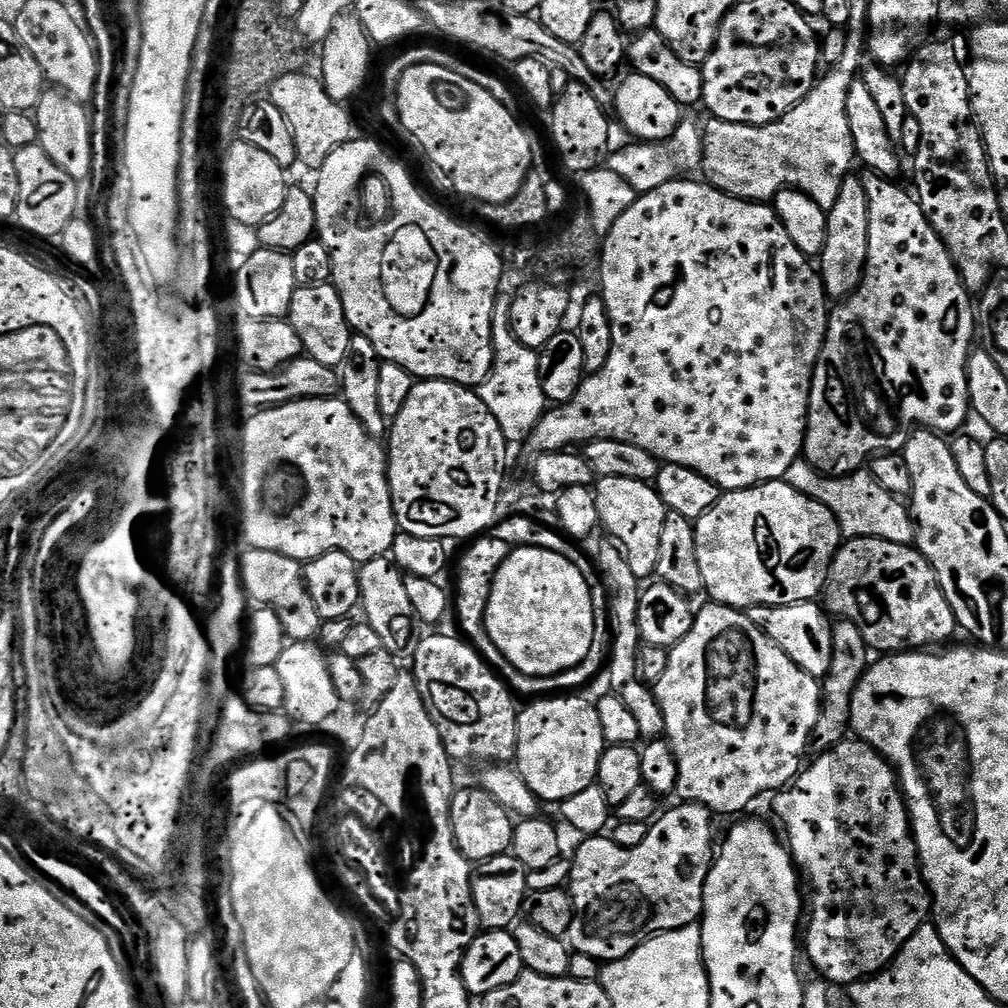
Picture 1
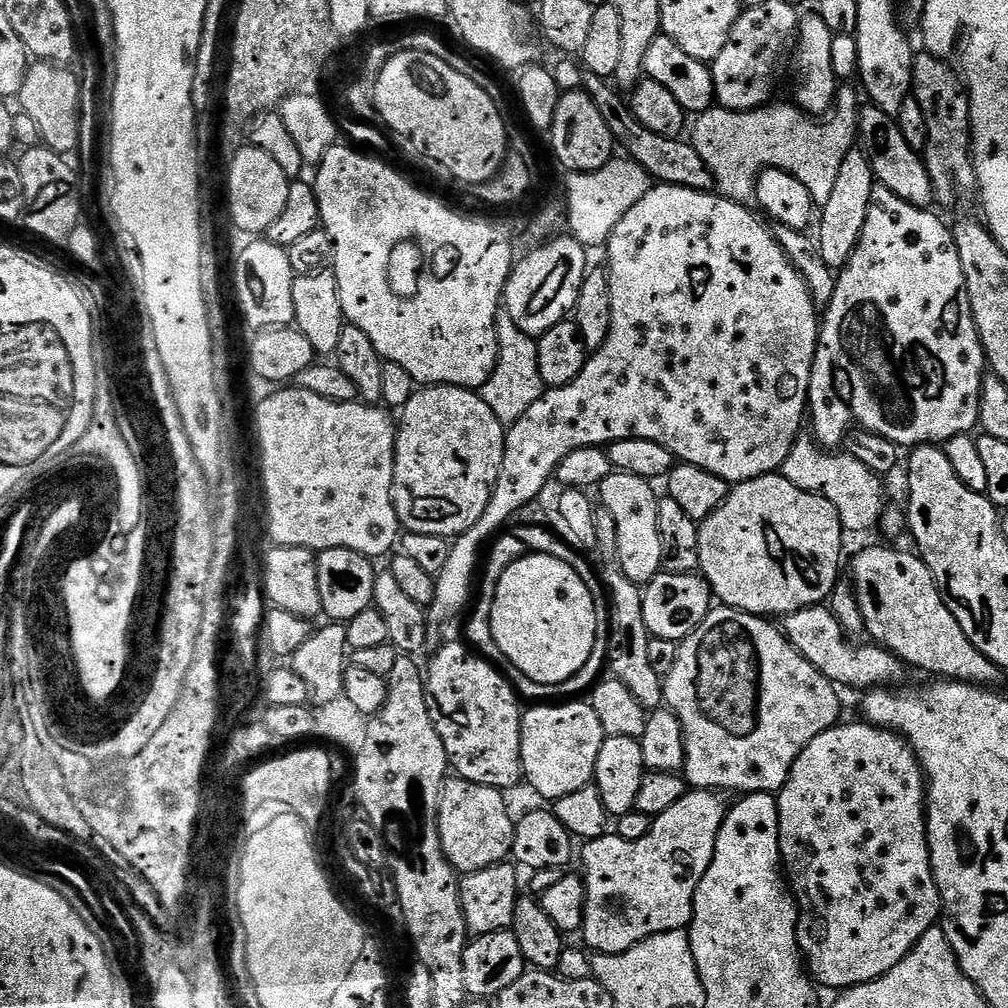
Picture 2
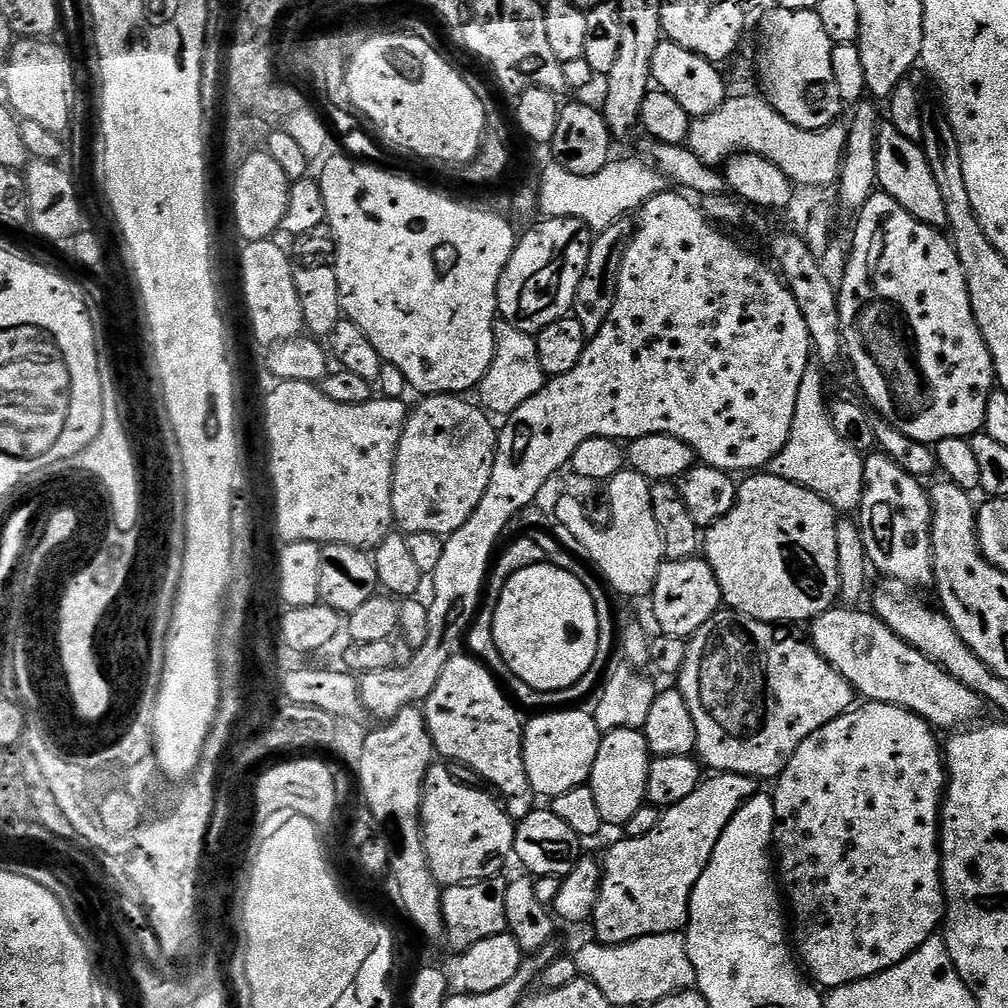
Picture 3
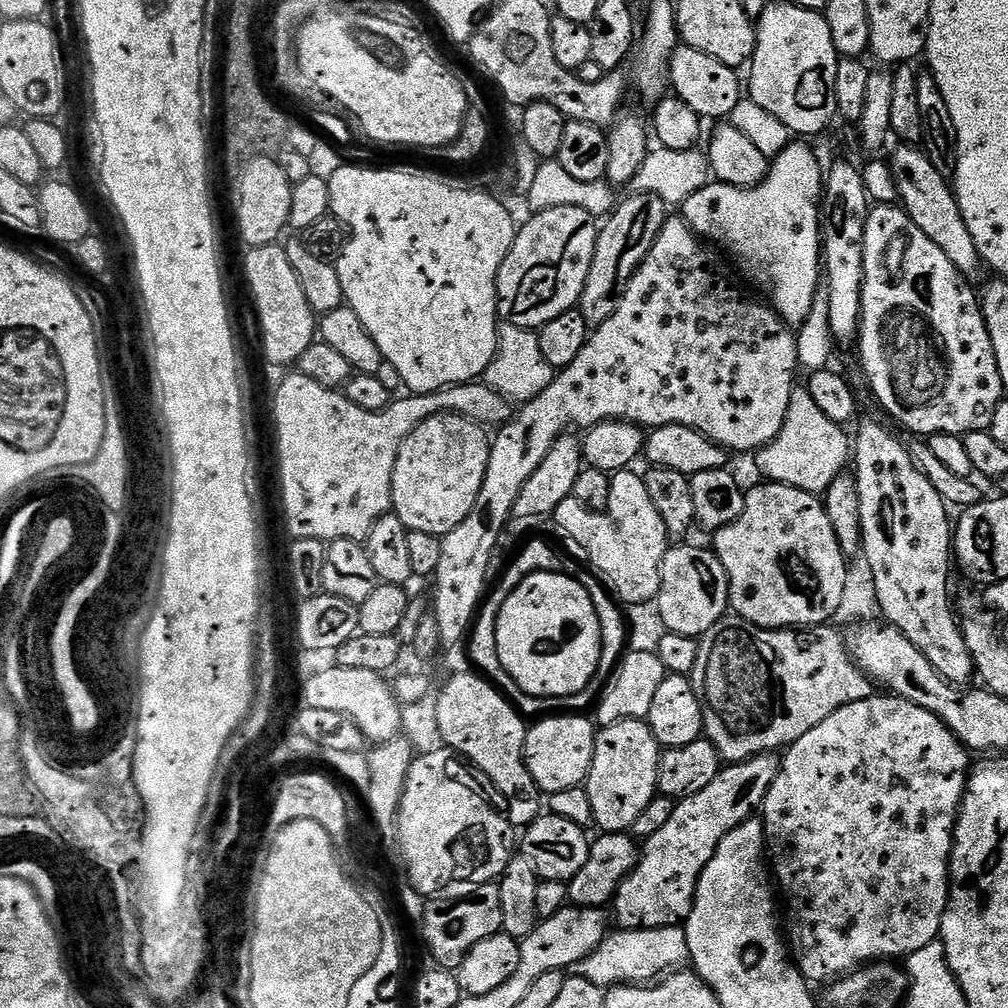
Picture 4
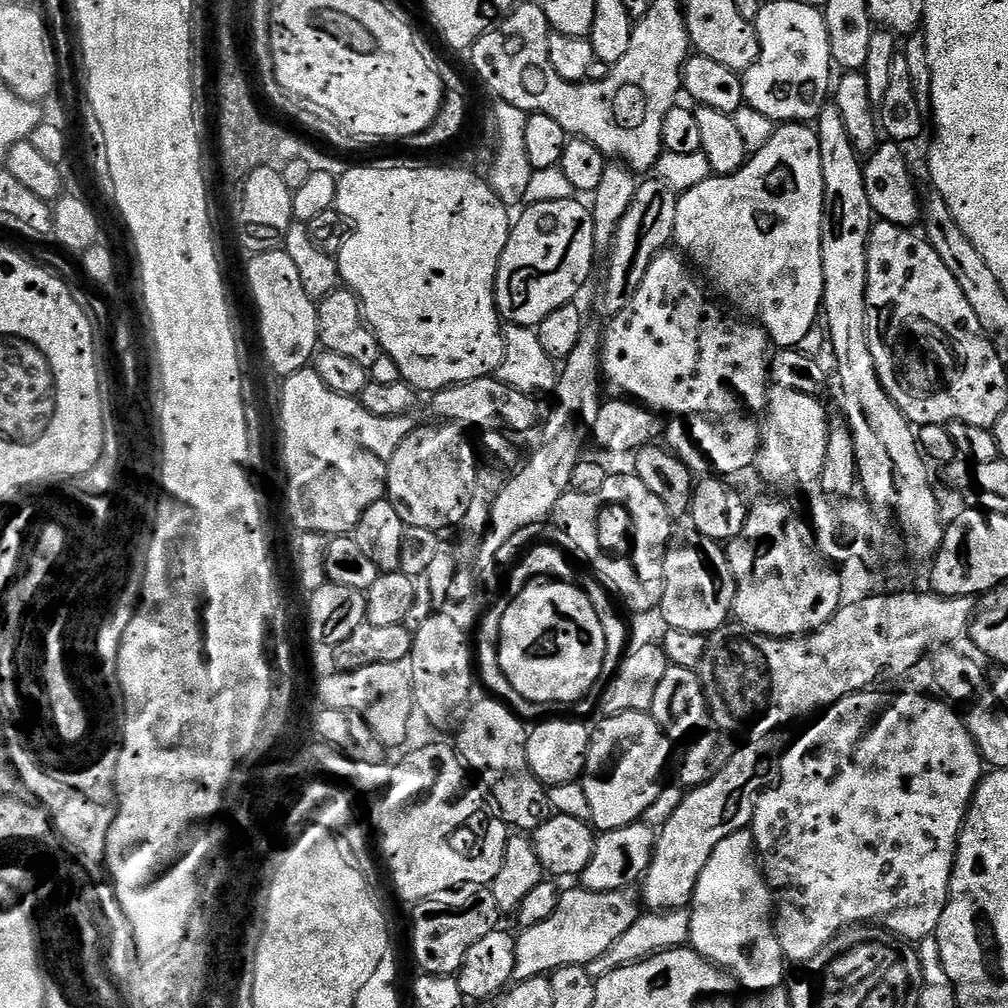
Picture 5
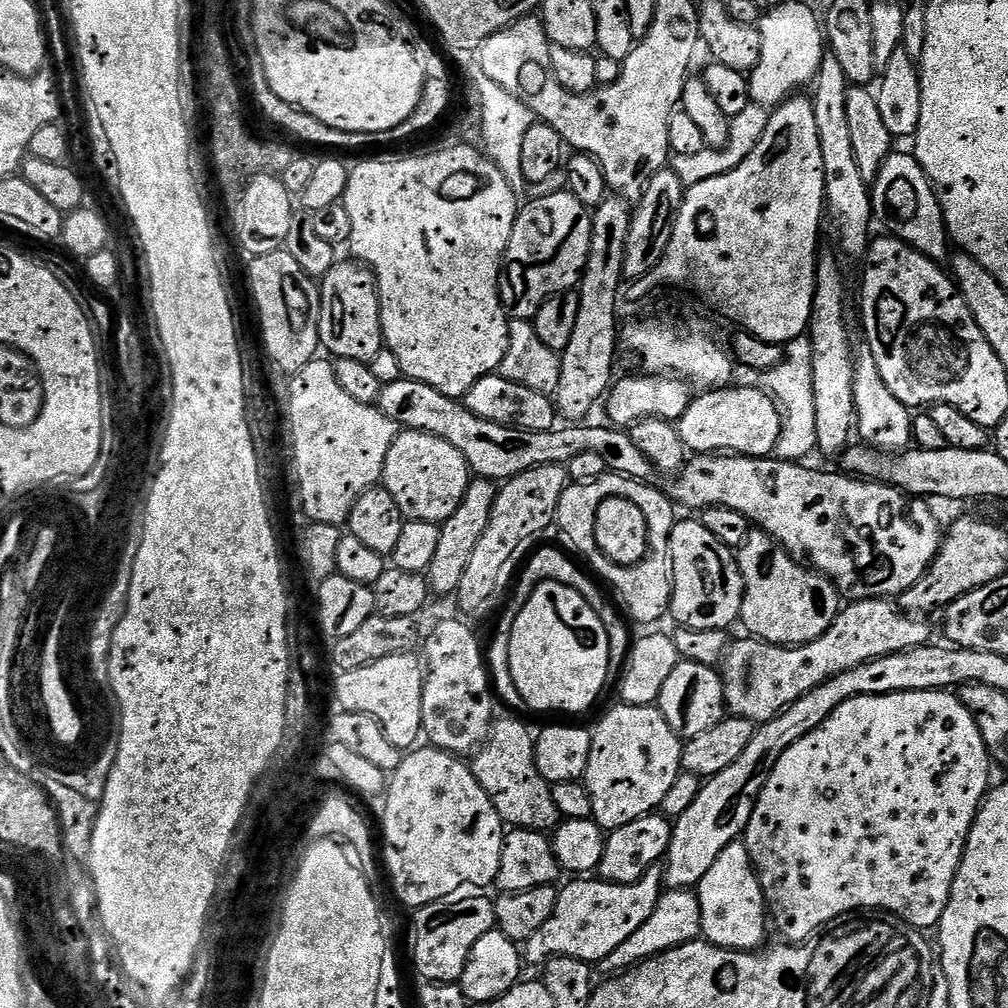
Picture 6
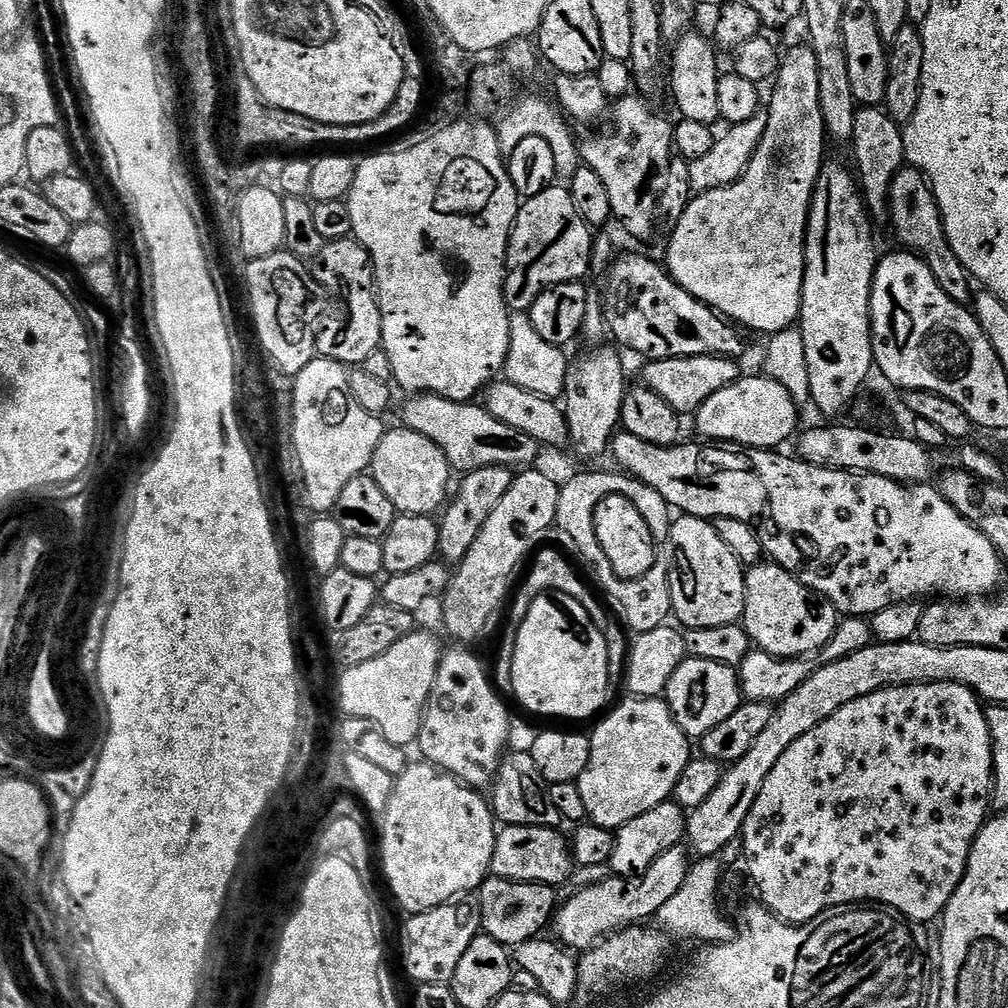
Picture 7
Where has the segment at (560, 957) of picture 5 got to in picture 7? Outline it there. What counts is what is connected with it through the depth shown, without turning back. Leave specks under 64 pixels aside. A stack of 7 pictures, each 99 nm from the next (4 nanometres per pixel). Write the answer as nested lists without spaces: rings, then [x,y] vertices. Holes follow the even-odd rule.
[[[678,843],[666,850],[666,854],[662,854],[662,858],[658,858],[658,862],[654,862],[654,866],[650,866],[650,870],[637,879],[607,878],[574,893],[554,913],[555,939],[569,950],[587,950],[595,948],[614,932],[651,921],[656,912],[662,910],[662,906],[666,906],[666,902],[670,902],[678,890],[682,890],[682,882],[686,882],[690,867],[688,856],[689,849],[683,843]]]

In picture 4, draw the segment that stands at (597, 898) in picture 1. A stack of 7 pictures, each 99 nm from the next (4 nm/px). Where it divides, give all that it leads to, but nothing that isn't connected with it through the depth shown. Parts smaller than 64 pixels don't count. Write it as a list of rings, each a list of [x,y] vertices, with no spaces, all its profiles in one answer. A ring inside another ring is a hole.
[[[763,752],[761,756],[751,756],[748,760],[729,763],[721,767],[718,778],[706,786],[706,790],[698,790],[690,798],[679,801],[673,807],[670,814],[670,822],[658,830],[650,839],[643,841],[642,851],[636,861],[636,868],[620,883],[610,908],[616,911],[616,920],[621,929],[625,928],[674,928],[683,925],[688,915],[692,913],[692,901],[696,898],[696,883],[700,881],[700,875],[704,868],[714,858],[722,838],[734,830],[743,820],[749,819],[752,812],[761,807],[774,782],[774,778],[780,772],[779,755]]]

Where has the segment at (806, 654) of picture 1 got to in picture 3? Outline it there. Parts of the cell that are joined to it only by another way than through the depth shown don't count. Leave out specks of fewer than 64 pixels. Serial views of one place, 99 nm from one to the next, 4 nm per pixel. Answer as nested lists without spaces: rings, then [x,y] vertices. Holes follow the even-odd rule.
[[[833,606],[823,612],[821,616],[811,621],[810,643],[819,650],[822,658],[826,658],[826,662],[830,662],[835,672],[842,674],[842,678],[846,678],[846,682],[850,682],[859,695],[860,692],[864,695],[865,701],[893,704],[910,710],[936,730],[941,730],[940,728],[960,730],[965,726],[975,725],[981,719],[979,716],[986,711],[986,705],[981,696],[974,694],[974,690],[966,690],[962,682],[950,678],[950,674],[946,674],[944,669],[937,666],[930,658],[926,658],[919,650],[911,648],[906,641],[898,638],[898,634],[888,629],[871,611],[856,611],[860,610],[852,606]]]

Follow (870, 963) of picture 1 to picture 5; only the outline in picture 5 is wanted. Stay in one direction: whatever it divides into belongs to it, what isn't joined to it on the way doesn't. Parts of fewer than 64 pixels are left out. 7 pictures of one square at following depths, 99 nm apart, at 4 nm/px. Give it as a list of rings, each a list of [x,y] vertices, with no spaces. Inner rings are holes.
[[[876,691],[855,692],[831,705],[819,717],[821,720],[817,724],[810,725],[797,740],[793,739],[789,743],[784,755],[780,757],[778,779],[756,798],[750,831],[756,843],[758,863],[768,882],[768,888],[772,891],[776,937],[782,946],[785,961],[789,965],[796,964],[792,966],[807,964],[839,932],[853,926],[886,928],[893,936],[905,942],[929,939],[939,929],[940,919],[946,910],[952,867],[956,865],[956,845],[960,843],[960,831],[964,829],[968,807],[972,804],[976,787],[985,775],[986,765],[980,758],[974,738],[968,732],[967,723],[954,709],[947,708],[952,706],[943,699],[931,700],[928,696],[883,696]]]

